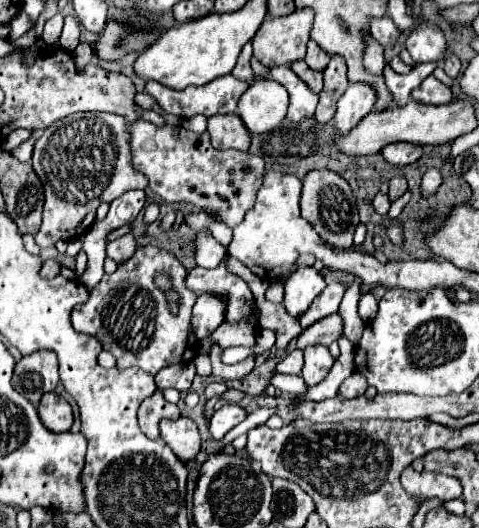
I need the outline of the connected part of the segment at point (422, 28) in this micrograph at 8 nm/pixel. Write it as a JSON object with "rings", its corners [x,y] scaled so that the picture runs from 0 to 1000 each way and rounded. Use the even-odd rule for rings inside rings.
{"rings":[[[883,42],[854,64],[850,95],[866,121],[921,117],[933,102],[933,80],[925,61],[908,45]]]}

